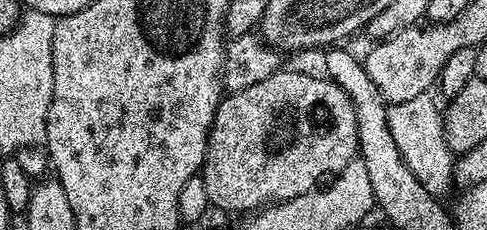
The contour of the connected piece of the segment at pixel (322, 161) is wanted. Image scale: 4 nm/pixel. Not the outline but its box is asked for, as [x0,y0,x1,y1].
[201,70,358,214]

